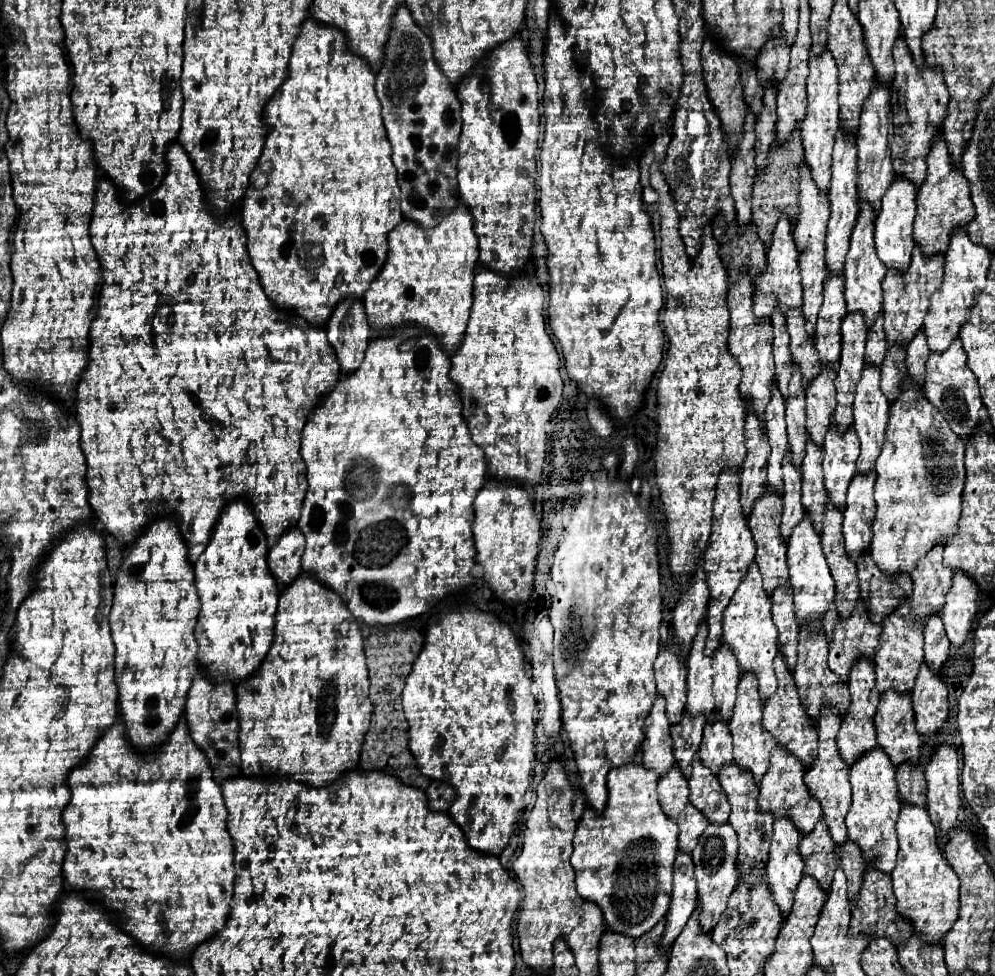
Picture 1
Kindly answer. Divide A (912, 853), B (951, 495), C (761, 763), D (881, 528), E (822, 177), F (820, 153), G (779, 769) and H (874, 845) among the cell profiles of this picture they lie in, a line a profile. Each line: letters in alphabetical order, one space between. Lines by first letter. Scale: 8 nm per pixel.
A
B D
C
E F
G
H

